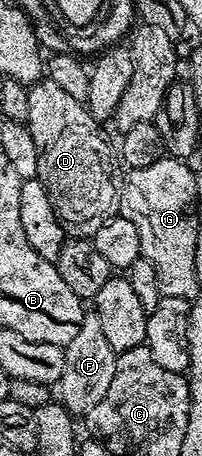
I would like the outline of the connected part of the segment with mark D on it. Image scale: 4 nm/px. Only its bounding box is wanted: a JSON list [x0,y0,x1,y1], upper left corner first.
[27,77,119,239]

